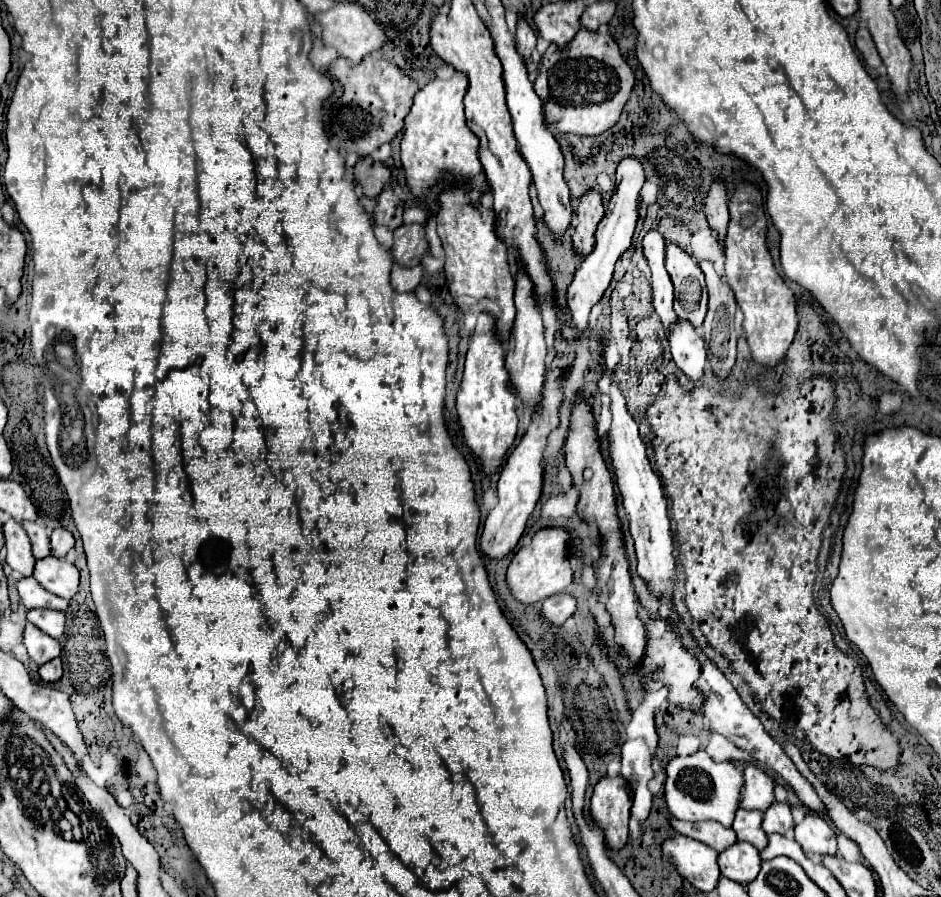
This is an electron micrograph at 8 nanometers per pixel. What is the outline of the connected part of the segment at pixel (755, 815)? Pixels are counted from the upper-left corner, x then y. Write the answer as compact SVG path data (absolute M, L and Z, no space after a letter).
M739 808L735 812L733 830L737 834L737 840L753 844L757 850L763 850L767 846L767 834L761 830L763 812L761 810L743 810Z

